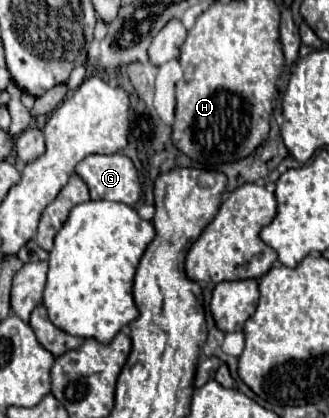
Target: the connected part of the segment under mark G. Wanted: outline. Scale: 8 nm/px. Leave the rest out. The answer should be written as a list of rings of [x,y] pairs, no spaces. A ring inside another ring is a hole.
[[[124,153],[90,155],[76,165],[76,173],[86,181],[92,199],[134,205],[140,197],[136,167]]]

